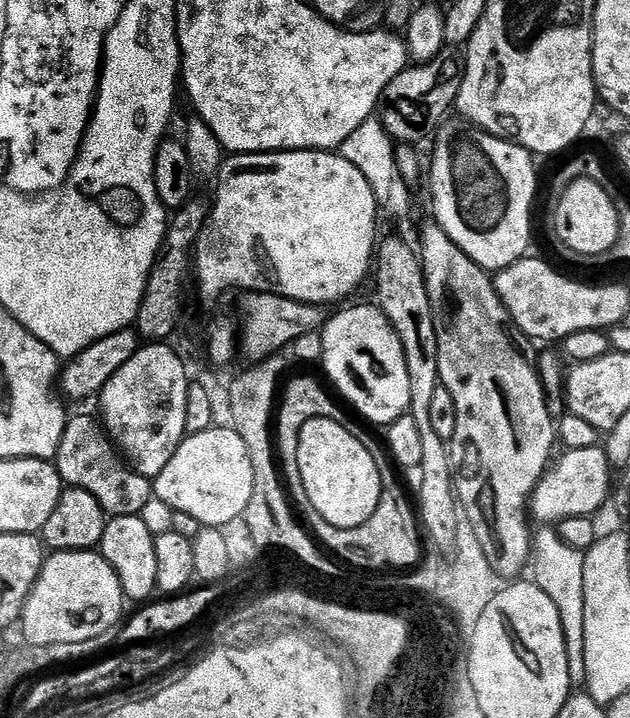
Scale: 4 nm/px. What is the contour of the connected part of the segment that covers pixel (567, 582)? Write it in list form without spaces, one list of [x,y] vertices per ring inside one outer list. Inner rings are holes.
[[[552,526],[539,527],[533,535],[533,552],[532,552],[532,565],[534,564],[534,576],[532,576],[533,583],[539,586],[540,589],[545,590],[546,594],[552,601],[554,606],[558,607],[558,614],[562,620],[563,636],[566,638],[567,662],[570,670],[570,678],[573,687],[581,687],[585,680],[585,560],[584,553],[574,550],[572,546],[567,546],[566,542],[562,542],[559,531]]]

